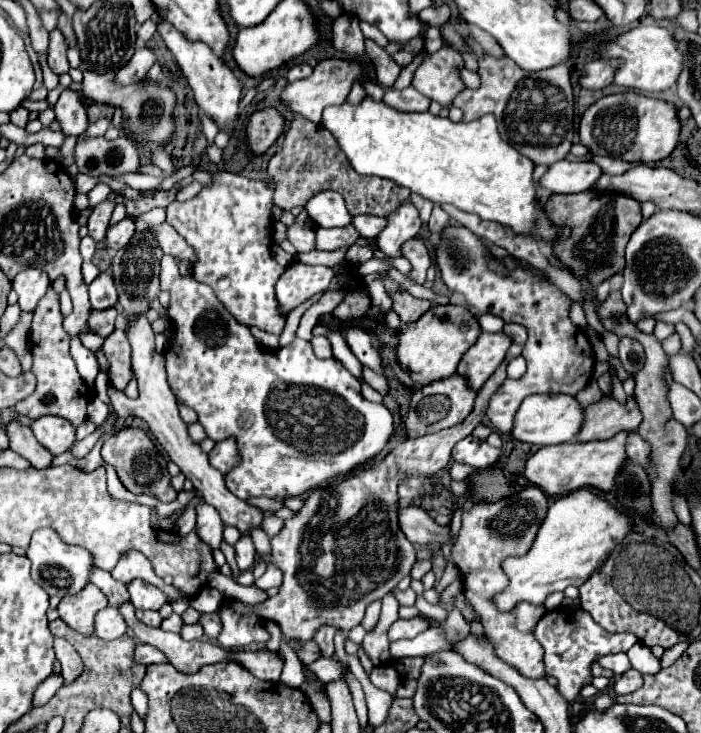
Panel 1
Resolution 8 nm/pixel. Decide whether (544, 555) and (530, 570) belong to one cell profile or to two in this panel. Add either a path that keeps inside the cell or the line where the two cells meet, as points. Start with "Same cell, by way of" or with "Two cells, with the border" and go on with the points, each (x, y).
Same cell, by way of (537, 563)

